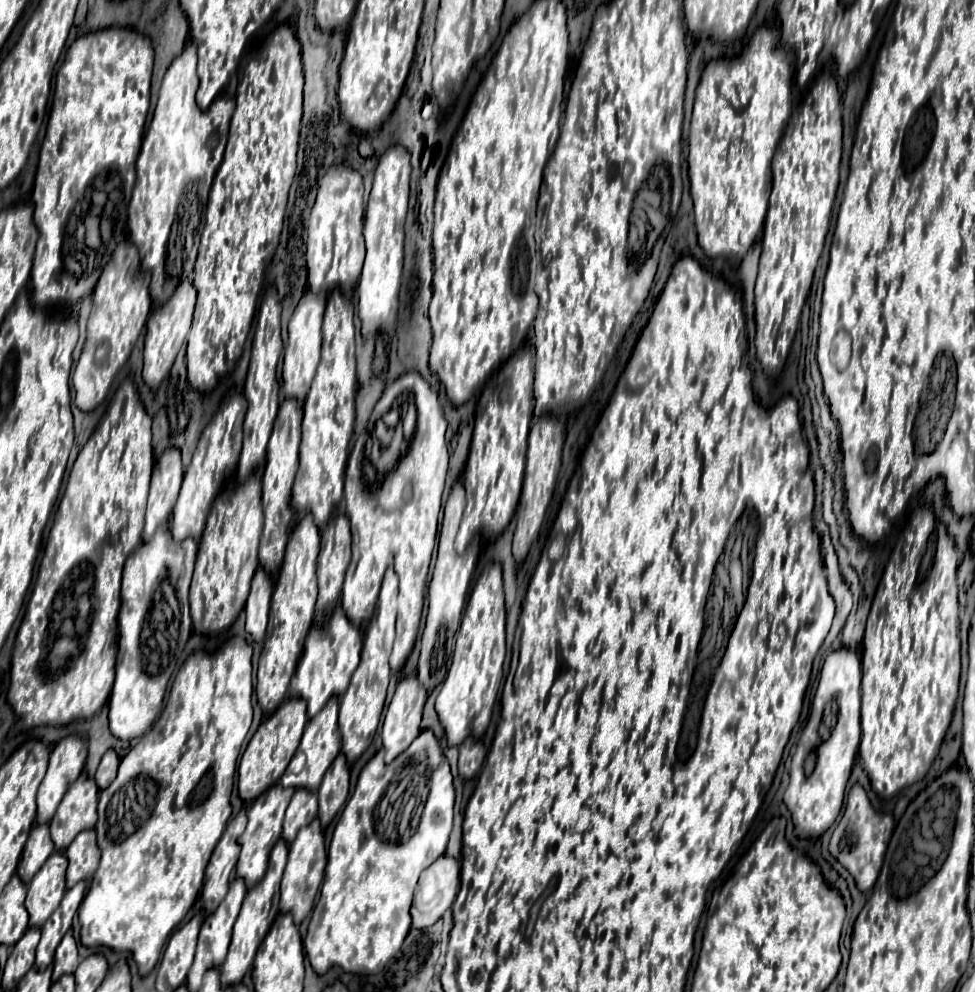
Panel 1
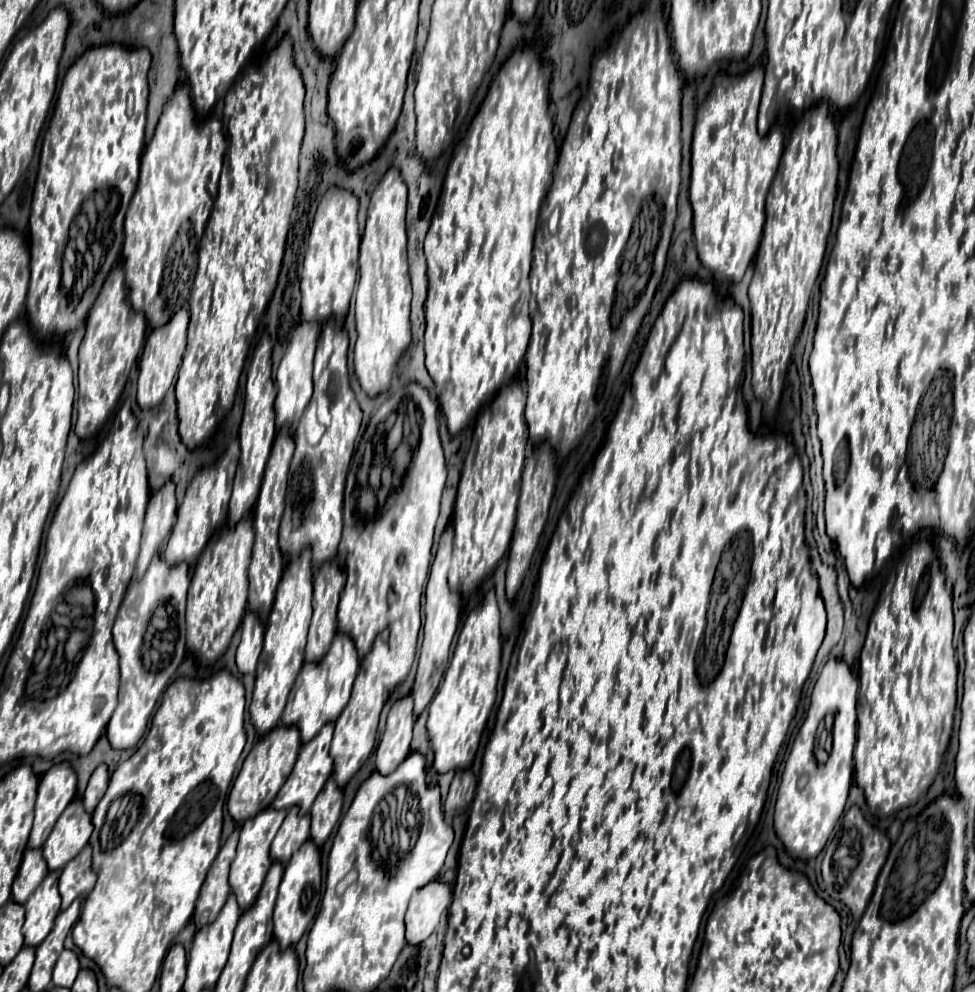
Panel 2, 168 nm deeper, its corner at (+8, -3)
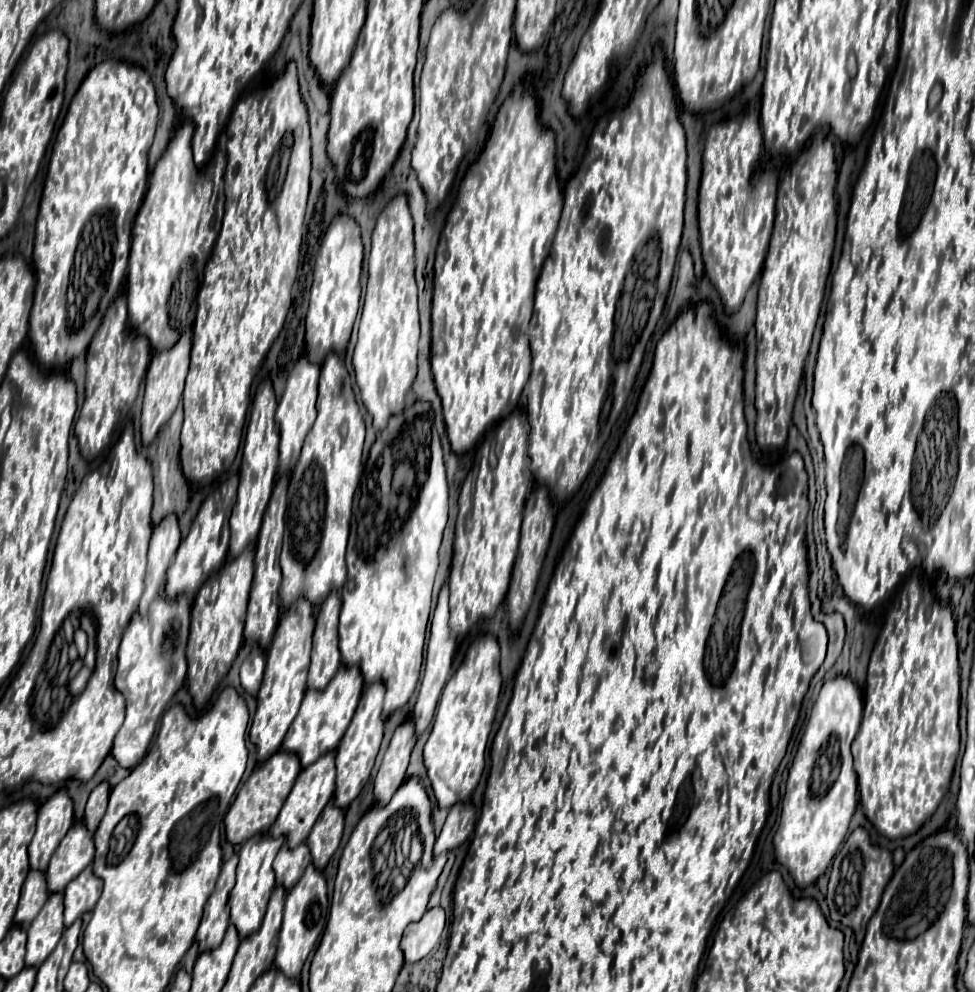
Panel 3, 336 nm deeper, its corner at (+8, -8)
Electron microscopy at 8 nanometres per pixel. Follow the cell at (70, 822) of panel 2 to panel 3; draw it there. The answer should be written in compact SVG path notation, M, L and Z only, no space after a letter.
M75 823L65 835L59 851L51 857L47 869L47 889L49 893L61 893L91 861L95 855L93 835L83 823Z

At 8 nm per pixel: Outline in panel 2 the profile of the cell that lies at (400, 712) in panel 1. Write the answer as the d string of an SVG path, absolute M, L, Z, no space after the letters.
M403 696L391 706L385 732L375 750L375 764L379 774L391 774L395 766L399 766L399 762L403 762L403 758L411 752L409 744L413 722L413 698Z

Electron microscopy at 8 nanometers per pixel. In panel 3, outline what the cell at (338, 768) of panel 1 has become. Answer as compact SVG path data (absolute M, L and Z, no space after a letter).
M329 803L323 809L323 815L315 823L315 827L307 839L307 845L313 855L313 865L319 871L323 871L327 867L329 859L333 857L333 853L337 851L337 847L341 843L341 837L343 837L343 809Z

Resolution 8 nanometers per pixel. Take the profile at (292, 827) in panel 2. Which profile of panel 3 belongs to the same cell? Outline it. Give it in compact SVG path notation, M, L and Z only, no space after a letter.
M305 843L299 845L295 851L291 851L287 845L283 845L279 849L279 855L275 857L275 867L273 867L275 875L277 875L277 885L285 887L285 889L295 887L309 863L311 863L311 853Z

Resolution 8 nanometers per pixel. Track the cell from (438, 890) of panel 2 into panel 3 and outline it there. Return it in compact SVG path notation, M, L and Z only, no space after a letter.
M441 907L429 909L421 921L411 923L405 929L403 941L401 941L401 951L405 955L407 963L417 963L425 955L433 951L433 947L441 941L441 933L445 927L445 911Z

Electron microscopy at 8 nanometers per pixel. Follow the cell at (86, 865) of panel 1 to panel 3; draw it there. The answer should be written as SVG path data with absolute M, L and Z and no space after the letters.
M87 867L83 875L73 879L65 889L65 927L71 927L75 919L83 913L93 911L97 899L101 897L103 881L93 875L93 869Z

